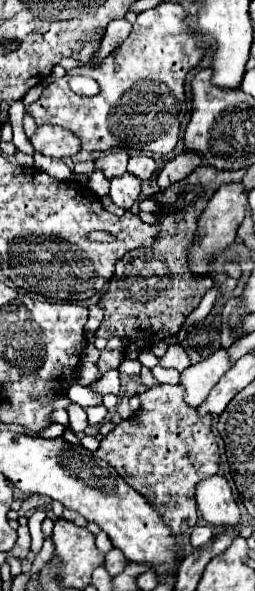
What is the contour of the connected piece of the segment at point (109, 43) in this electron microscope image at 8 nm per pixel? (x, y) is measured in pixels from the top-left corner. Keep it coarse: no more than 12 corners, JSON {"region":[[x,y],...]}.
{"region":[[127,19],[111,21],[99,53],[91,59],[105,59],[127,35]]}

